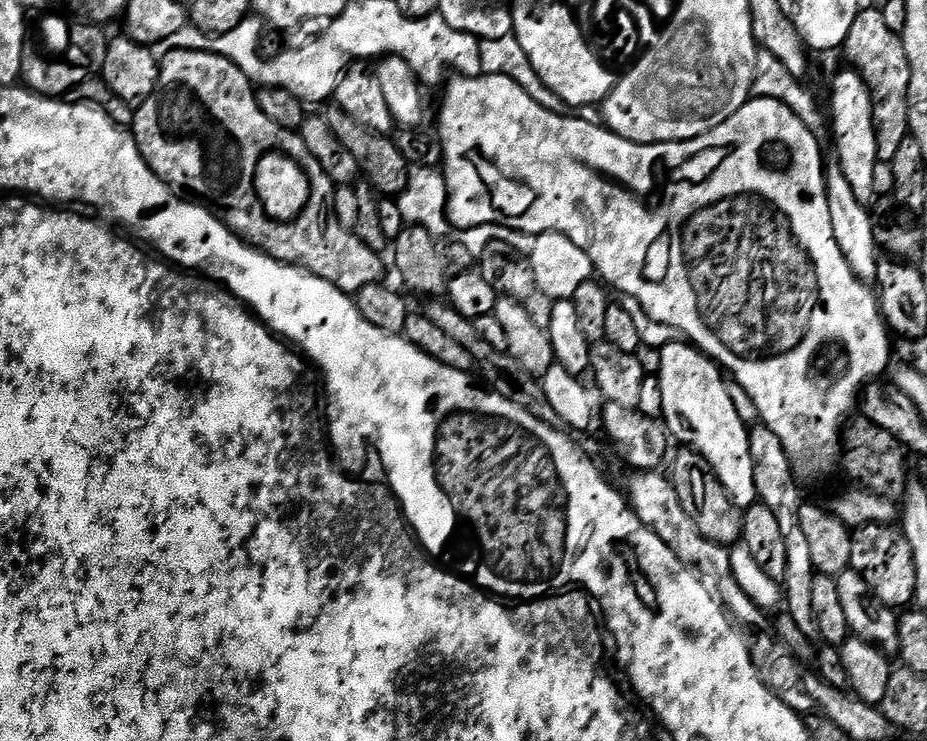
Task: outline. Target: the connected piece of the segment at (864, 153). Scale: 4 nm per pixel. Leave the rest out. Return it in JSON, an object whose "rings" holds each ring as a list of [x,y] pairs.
{"rings":[[[847,70],[840,72],[832,80],[832,120],[830,116],[830,132],[836,139],[836,156],[842,174],[846,174],[846,182],[850,182],[850,190],[854,192],[854,198],[862,205],[871,205],[875,197],[873,179],[876,159],[876,127],[872,121],[872,96],[868,93],[868,88],[864,85],[864,79],[859,72]]]}

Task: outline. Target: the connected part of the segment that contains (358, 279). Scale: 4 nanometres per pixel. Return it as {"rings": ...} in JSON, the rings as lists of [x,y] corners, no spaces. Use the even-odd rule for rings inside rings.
{"rings":[[[174,50],[170,54],[166,54],[166,58],[160,61],[160,77],[158,78],[158,86],[154,90],[154,94],[150,94],[150,98],[146,98],[146,102],[135,109],[134,119],[130,125],[130,131],[136,138],[136,145],[142,154],[142,158],[150,166],[150,170],[154,170],[154,174],[163,184],[172,191],[175,196],[188,201],[189,204],[198,204],[202,208],[207,208],[213,216],[219,218],[232,232],[236,233],[241,240],[249,243],[254,248],[259,248],[265,252],[267,256],[273,256],[274,259],[282,261],[284,264],[294,264],[297,268],[303,268],[304,271],[314,274],[318,278],[322,278],[326,282],[330,282],[330,286],[334,286],[338,290],[355,294],[358,290],[362,290],[362,286],[370,286],[371,284],[381,283],[384,277],[384,256],[379,252],[371,252],[359,238],[356,237],[355,231],[343,228],[341,224],[337,224],[335,219],[328,218],[324,220],[324,215],[332,212],[332,203],[336,197],[337,185],[329,182],[326,178],[326,170],[322,170],[322,166],[318,166],[318,162],[314,162],[314,158],[308,155],[306,146],[302,142],[302,138],[298,134],[288,132],[285,128],[274,126],[270,122],[270,118],[266,118],[266,114],[262,114],[262,110],[258,110],[258,102],[256,101],[257,89],[246,74],[242,74],[242,70],[238,70],[238,66],[234,66],[234,62],[230,62],[226,58],[222,58],[213,52],[191,52],[190,50]],[[279,150],[290,156],[293,162],[300,164],[301,170],[305,172],[306,178],[311,184],[309,190],[308,204],[305,210],[296,220],[288,223],[280,223],[272,220],[268,216],[266,210],[260,204],[258,194],[255,192],[255,168],[259,164],[259,160],[263,158],[265,153],[275,153]]]}

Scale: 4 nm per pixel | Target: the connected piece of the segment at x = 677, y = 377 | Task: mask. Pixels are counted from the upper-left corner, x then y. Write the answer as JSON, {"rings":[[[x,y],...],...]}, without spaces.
{"rings":[[[673,342],[660,349],[662,366],[660,367],[660,385],[662,386],[662,423],[668,429],[669,437],[677,440],[677,445],[692,448],[706,462],[710,462],[712,473],[722,482],[728,497],[741,510],[757,503],[756,487],[754,486],[754,462],[750,458],[749,425],[738,418],[738,410],[734,410],[734,402],[730,402],[726,376],[715,360],[708,359],[699,348],[688,342]]]}

